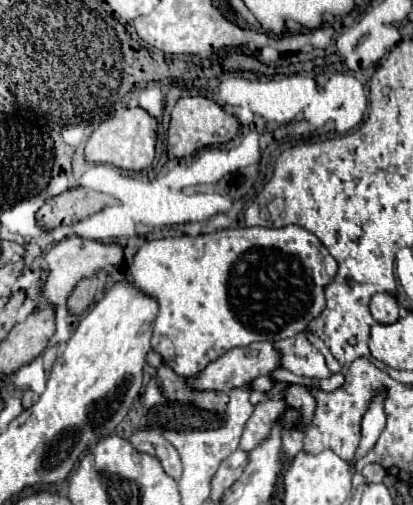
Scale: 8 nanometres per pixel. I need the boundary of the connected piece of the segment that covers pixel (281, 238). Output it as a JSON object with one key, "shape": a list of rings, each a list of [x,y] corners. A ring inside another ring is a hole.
{"shape":[[[295,224],[285,228],[225,228],[199,236],[151,240],[139,248],[129,268],[133,286],[159,302],[151,348],[183,378],[199,374],[209,362],[235,346],[249,346],[261,340],[277,342],[303,332],[323,312],[323,288],[333,280],[335,272],[337,262],[319,238]]]}

